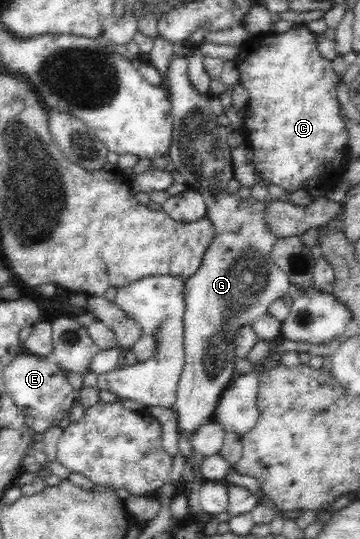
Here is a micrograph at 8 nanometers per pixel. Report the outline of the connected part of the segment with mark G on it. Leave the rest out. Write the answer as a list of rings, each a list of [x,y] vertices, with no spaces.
[[[186,56],[171,57],[169,72],[167,72],[168,94],[171,102],[170,116],[172,117],[172,142],[168,150],[177,171],[183,174],[188,188],[197,190],[207,206],[206,217],[213,222],[214,237],[207,245],[199,268],[192,274],[183,286],[185,295],[185,312],[183,316],[183,343],[185,348],[185,364],[181,370],[175,402],[175,411],[179,430],[183,430],[185,437],[190,437],[200,426],[213,421],[217,402],[223,390],[229,386],[237,375],[235,369],[236,351],[233,338],[237,328],[252,325],[263,315],[268,314],[268,308],[273,302],[283,298],[289,292],[290,280],[270,254],[273,242],[277,237],[265,225],[267,206],[271,202],[268,196],[263,202],[242,200],[237,193],[225,190],[229,181],[233,179],[231,148],[228,144],[229,127],[223,127],[217,120],[217,115],[211,111],[209,100],[211,95],[201,96],[189,81],[188,60]]]

